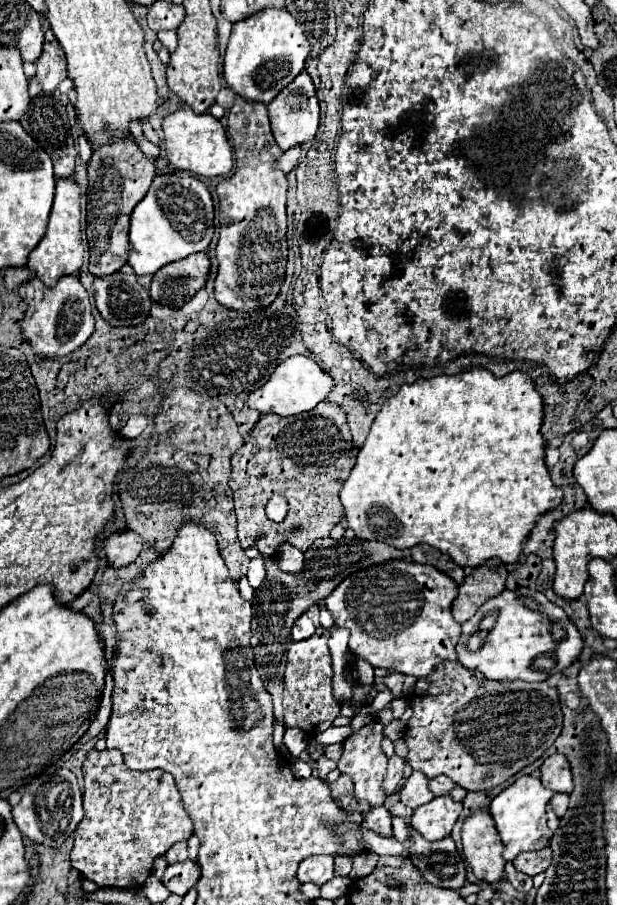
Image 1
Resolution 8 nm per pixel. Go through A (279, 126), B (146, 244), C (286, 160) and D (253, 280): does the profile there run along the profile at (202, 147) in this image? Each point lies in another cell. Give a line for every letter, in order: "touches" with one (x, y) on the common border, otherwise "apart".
A: apart
B: touches (188, 173)
C: apart
D: touches (230, 146)

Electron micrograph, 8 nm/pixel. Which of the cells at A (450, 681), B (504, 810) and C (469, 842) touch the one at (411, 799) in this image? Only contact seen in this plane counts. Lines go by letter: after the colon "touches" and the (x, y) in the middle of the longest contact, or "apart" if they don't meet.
A: touches (422, 772)
B: apart
C: apart

